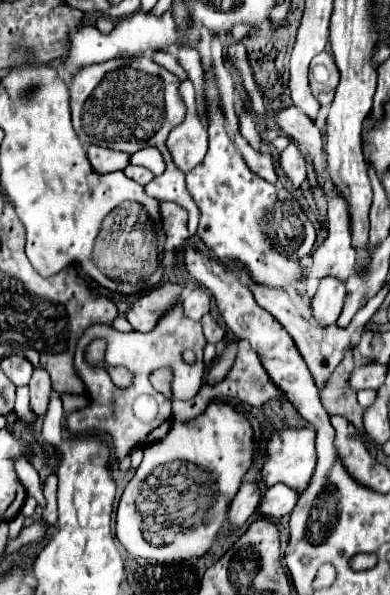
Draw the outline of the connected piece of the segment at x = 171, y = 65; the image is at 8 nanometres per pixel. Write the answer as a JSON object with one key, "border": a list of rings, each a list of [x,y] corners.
{"border":[[[156,50],[156,54],[152,54],[150,56],[156,64],[160,64],[160,66],[164,66],[166,70],[170,70],[174,76],[178,76],[180,80],[184,80],[184,78],[188,78],[186,76],[186,72],[184,72],[184,68],[178,64],[178,60],[176,60],[176,54],[174,52],[162,52],[162,50]]]}

